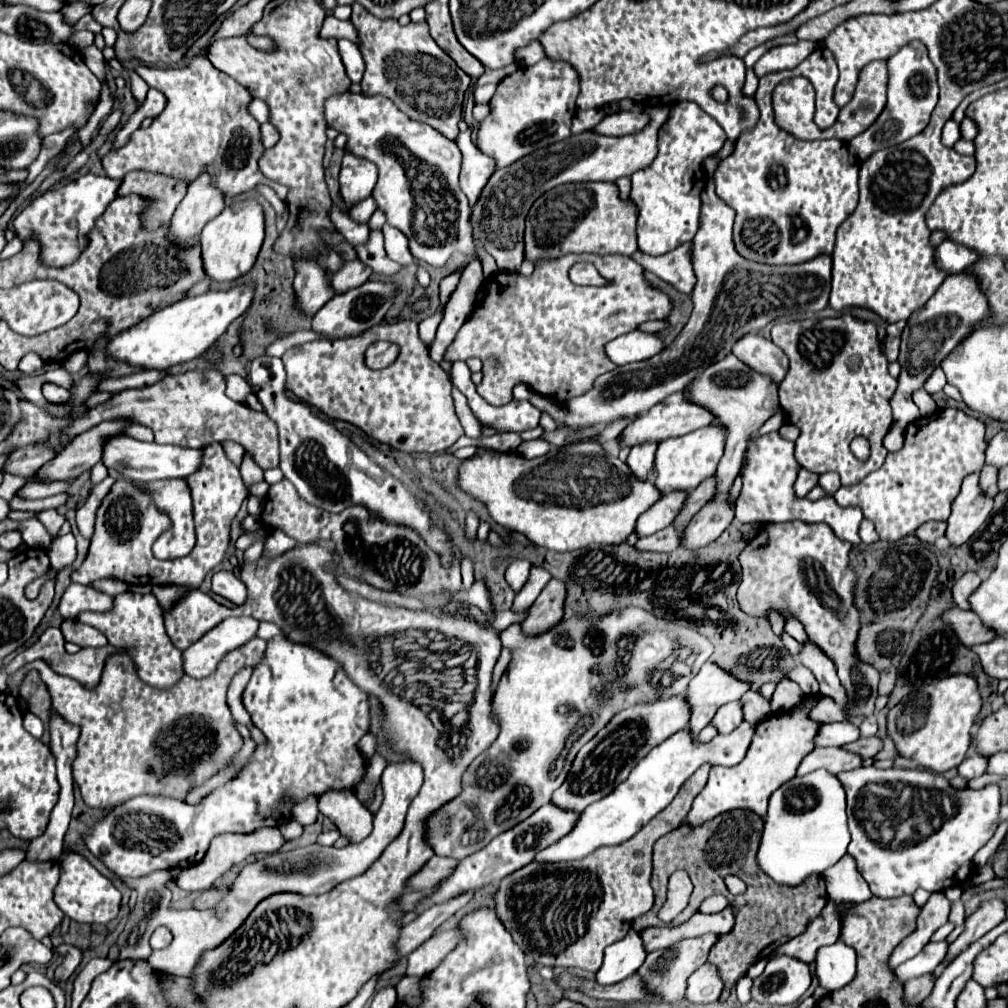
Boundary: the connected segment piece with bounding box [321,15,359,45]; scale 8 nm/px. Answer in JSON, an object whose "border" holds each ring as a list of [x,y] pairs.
{"border":[[[329,15],[323,23],[323,29],[321,29],[321,37],[335,37],[335,39],[349,39],[353,41],[355,45],[359,45],[359,37],[357,37],[357,29],[353,27],[351,21],[341,21],[333,15]]]}

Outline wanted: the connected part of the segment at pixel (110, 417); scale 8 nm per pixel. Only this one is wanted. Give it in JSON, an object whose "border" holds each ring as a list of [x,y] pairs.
{"border":[[[215,367],[193,369],[173,377],[169,375],[153,385],[121,391],[61,429],[59,443],[65,447],[73,437],[103,421],[133,421],[145,425],[155,433],[155,441],[163,445],[205,449],[205,445],[231,439],[243,445],[245,451],[253,453],[261,469],[279,467],[279,441],[275,423],[263,411],[253,411],[245,403],[231,401],[225,395],[225,375]]]}

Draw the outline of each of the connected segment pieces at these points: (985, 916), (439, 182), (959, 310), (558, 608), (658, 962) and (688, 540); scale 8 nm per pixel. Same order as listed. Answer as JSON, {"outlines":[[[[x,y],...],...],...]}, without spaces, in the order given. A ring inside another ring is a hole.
{"outlines":[[[[991,899],[981,903],[979,909],[965,921],[965,931],[961,933],[961,937],[949,945],[949,953],[945,959],[951,961],[969,943],[973,943],[975,939],[983,937],[987,931],[997,927],[1005,919],[1005,909],[1007,909],[1007,903],[1003,899]]],[[[341,93],[329,97],[329,103],[325,105],[329,127],[349,137],[347,151],[369,159],[379,167],[379,181],[373,189],[373,197],[377,201],[377,207],[385,211],[387,223],[401,229],[401,233],[405,233],[409,239],[411,255],[433,267],[445,265],[447,259],[457,251],[469,255],[469,259],[475,259],[471,207],[459,187],[459,147],[437,133],[433,127],[409,119],[397,109],[393,101],[383,95],[369,97]],[[425,175],[433,175],[433,181],[427,181],[429,177]],[[417,197],[425,199],[427,209],[433,207],[433,217],[429,211],[425,217],[425,233],[413,231],[413,211],[417,207]],[[435,211],[441,211],[441,215],[435,215]]],[[[955,273],[949,275],[943,285],[935,291],[935,295],[921,307],[917,313],[913,313],[907,321],[907,327],[901,335],[901,377],[899,387],[891,399],[893,407],[893,425],[905,429],[911,421],[915,421],[919,415],[917,405],[911,401],[911,393],[929,379],[935,367],[959,345],[961,339],[967,337],[977,325],[991,315],[987,297],[983,289],[977,285],[977,277],[973,273]]],[[[551,579],[537,601],[531,605],[529,617],[523,621],[523,629],[527,633],[545,633],[545,629],[551,629],[551,625],[557,625],[563,617],[563,605],[567,597],[567,587],[559,579]]],[[[707,933],[707,935],[701,935],[701,937],[693,937],[693,939],[681,939],[675,945],[665,947],[665,949],[651,951],[647,955],[645,963],[641,965],[639,975],[645,979],[647,987],[653,989],[653,993],[663,997],[663,1003],[679,1003],[685,997],[689,975],[707,961],[709,949],[715,943],[717,943],[717,935],[715,933]]],[[[729,493],[713,497],[687,525],[685,529],[685,549],[701,549],[713,543],[735,519],[735,501],[731,503]]]]}

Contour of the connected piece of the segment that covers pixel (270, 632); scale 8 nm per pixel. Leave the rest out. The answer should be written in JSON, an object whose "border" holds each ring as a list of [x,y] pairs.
{"border":[[[261,621],[259,623],[259,629],[257,629],[257,637],[259,639],[265,639],[265,641],[269,641],[271,637],[275,637],[275,635],[279,635],[281,633],[281,629],[275,625],[275,623],[265,623],[265,621]]]}

